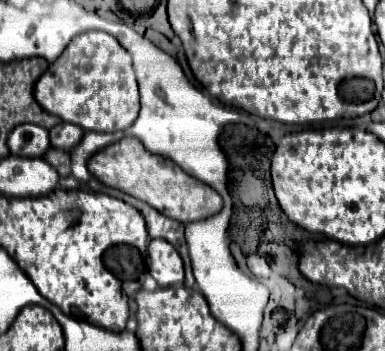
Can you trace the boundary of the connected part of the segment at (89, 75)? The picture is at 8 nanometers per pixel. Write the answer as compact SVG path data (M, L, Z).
M104 31L76 35L62 55L40 75L40 81L34 85L34 97L48 113L86 131L124 131L136 121L140 109L132 59L128 51Z

